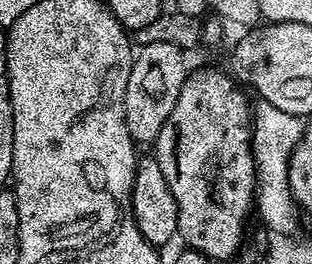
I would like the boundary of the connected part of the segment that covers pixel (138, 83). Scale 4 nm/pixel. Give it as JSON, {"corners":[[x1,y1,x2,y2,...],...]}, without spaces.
{"corners":[[165,43,145,44,134,52,129,85,125,85,125,125,137,145,154,144,161,133,161,125,165,125,173,113,173,105,177,105,177,97,189,74,189,66,183,57,183,49]]}

